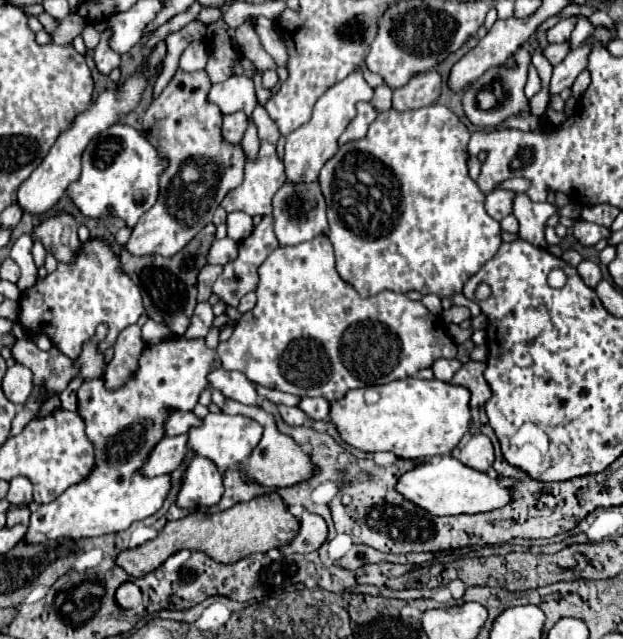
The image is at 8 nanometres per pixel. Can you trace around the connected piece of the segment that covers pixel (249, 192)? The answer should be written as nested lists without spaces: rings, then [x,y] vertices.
[[[257,106],[255,112],[253,112],[253,120],[259,128],[259,138],[261,138],[261,150],[259,150],[259,158],[257,162],[249,162],[245,164],[245,180],[241,186],[237,186],[235,190],[231,190],[225,200],[221,202],[221,206],[227,210],[227,212],[235,212],[235,210],[241,210],[249,216],[255,216],[255,214],[271,214],[271,198],[273,194],[283,186],[283,182],[287,180],[285,178],[285,170],[283,170],[283,162],[279,160],[277,152],[275,152],[275,144],[279,140],[279,130],[275,126],[275,122],[269,118],[269,114],[265,112],[263,106]]]

